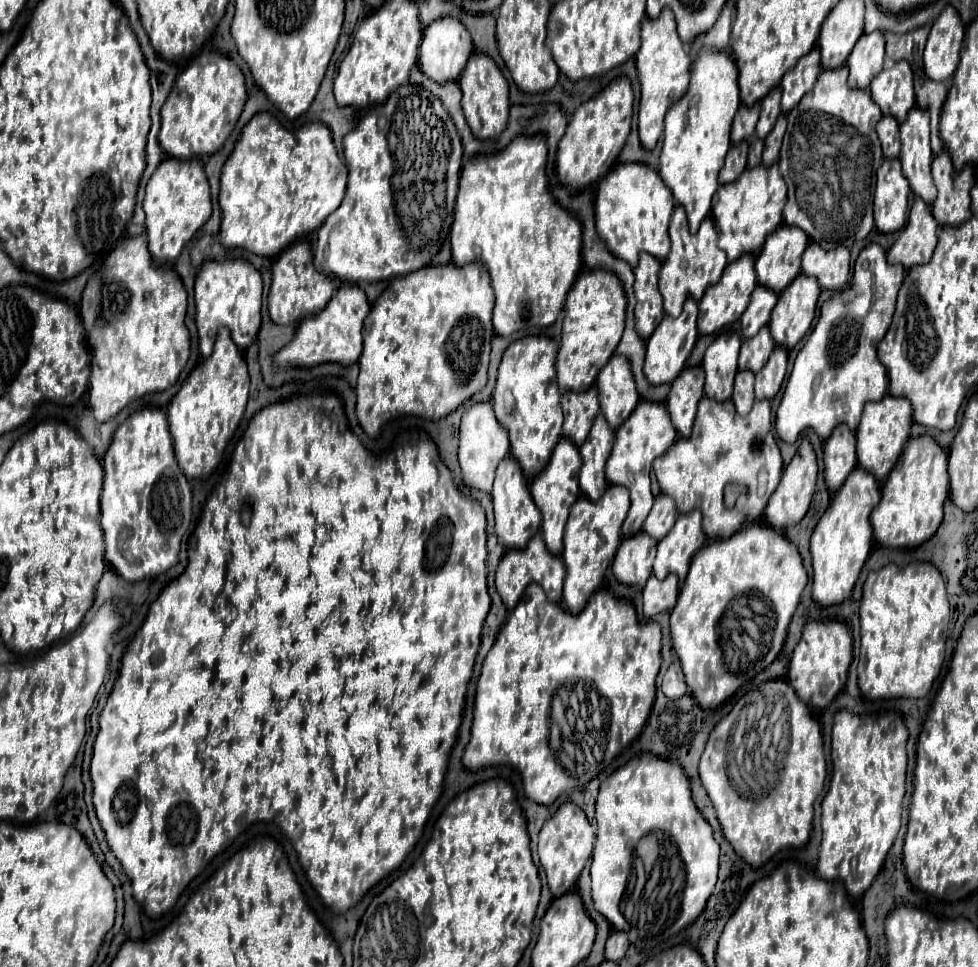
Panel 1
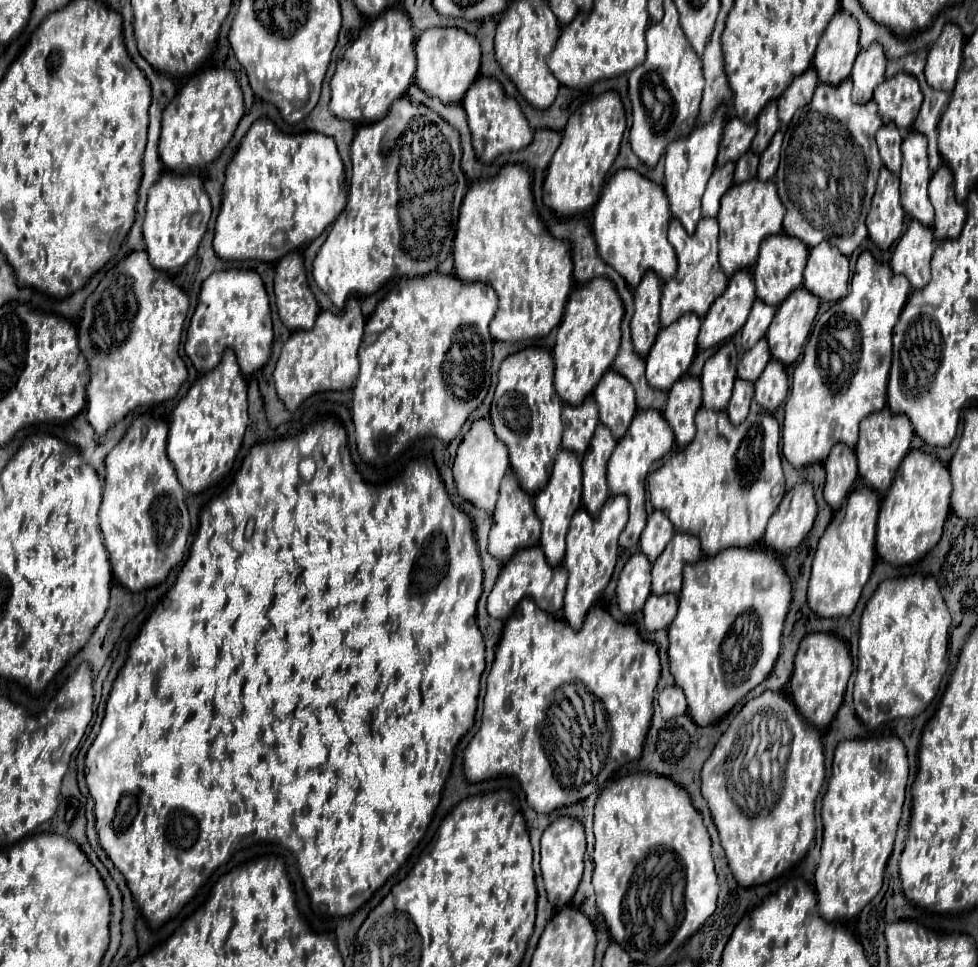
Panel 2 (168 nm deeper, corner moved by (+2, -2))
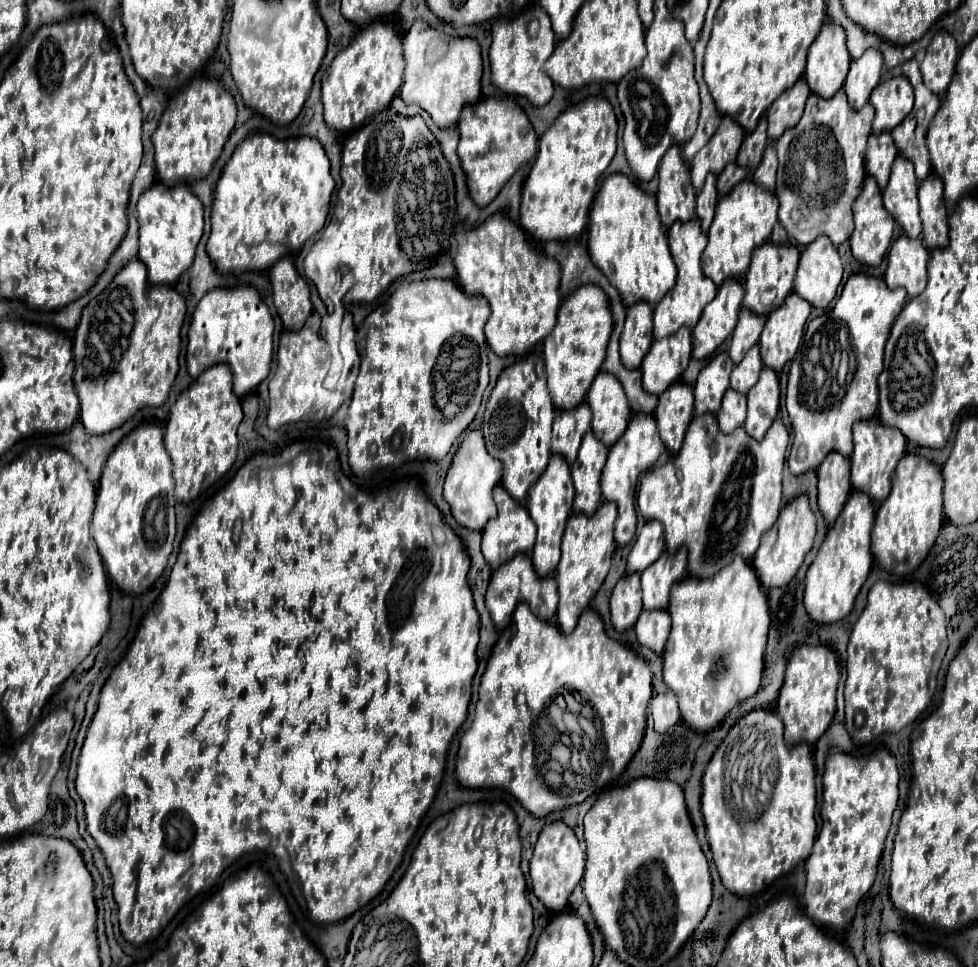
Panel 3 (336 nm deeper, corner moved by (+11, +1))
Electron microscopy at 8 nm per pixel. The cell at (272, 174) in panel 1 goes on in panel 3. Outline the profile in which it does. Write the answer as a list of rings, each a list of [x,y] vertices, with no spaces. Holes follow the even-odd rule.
[[[248,134],[236,148],[232,158],[222,170],[214,190],[212,206],[212,232],[206,244],[210,260],[220,272],[240,270],[266,270],[276,260],[288,254],[288,250],[300,248],[312,234],[316,234],[328,216],[330,196],[334,190],[334,178],[330,176],[330,160],[324,146],[310,136],[296,136],[278,140],[270,134]]]

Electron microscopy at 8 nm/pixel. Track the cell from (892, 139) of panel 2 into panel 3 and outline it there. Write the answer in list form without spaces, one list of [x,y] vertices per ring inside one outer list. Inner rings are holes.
[[[880,132],[880,134],[868,136],[866,170],[868,170],[868,174],[872,174],[876,178],[880,188],[886,186],[888,176],[890,176],[890,166],[896,156],[898,156],[898,148],[892,142],[890,132]]]

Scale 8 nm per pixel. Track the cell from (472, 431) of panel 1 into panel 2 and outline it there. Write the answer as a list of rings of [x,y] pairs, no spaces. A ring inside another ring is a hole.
[[[479,419],[473,423],[473,427],[469,429],[469,433],[465,435],[463,443],[459,445],[455,463],[453,463],[453,477],[455,477],[455,489],[457,493],[473,503],[475,507],[483,509],[485,513],[493,513],[495,503],[497,503],[497,491],[499,491],[499,483],[505,477],[505,473],[509,471],[509,457],[507,457],[507,449],[505,445],[501,445],[501,441],[495,437],[491,421],[489,419]]]

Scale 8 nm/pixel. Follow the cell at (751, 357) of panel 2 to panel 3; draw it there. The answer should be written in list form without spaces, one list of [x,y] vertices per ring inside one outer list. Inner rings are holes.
[[[752,346],[748,350],[748,354],[744,356],[744,360],[734,366],[734,370],[730,374],[730,388],[746,394],[758,382],[758,374],[760,374],[762,366],[764,364],[758,354],[758,346]]]

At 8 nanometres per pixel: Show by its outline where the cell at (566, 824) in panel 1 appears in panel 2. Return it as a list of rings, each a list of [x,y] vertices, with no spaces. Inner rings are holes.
[[[559,817],[553,821],[543,837],[541,837],[541,873],[547,889],[549,903],[557,909],[565,907],[571,903],[581,877],[583,877],[583,867],[585,867],[585,831],[581,821],[573,817]]]

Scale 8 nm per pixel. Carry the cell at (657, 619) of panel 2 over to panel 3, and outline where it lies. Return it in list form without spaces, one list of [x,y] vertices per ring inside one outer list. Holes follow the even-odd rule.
[[[642,610],[634,628],[642,646],[648,646],[656,654],[662,654],[670,632],[670,614],[666,610]]]

